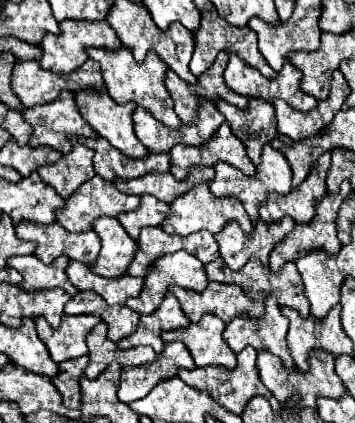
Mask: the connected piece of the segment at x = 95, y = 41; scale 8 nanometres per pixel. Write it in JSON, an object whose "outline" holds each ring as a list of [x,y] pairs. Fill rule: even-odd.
{"outline":[[[63,21],[59,23],[61,27],[61,35],[45,35],[43,43],[41,43],[41,49],[43,49],[43,57],[39,61],[39,65],[47,71],[53,71],[53,73],[71,73],[75,69],[79,69],[79,65],[83,65],[89,55],[87,55],[87,49],[89,47],[99,47],[99,49],[119,49],[121,47],[121,41],[115,33],[115,29],[103,21],[103,23],[87,23],[87,21]]]}

